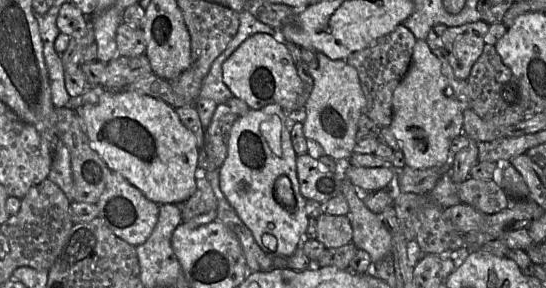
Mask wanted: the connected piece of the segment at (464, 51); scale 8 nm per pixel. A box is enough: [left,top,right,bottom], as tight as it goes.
[444,20,489,80]

